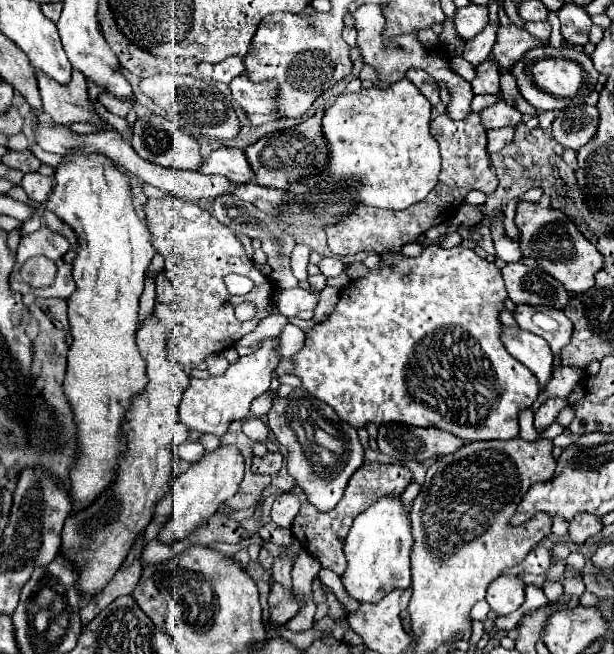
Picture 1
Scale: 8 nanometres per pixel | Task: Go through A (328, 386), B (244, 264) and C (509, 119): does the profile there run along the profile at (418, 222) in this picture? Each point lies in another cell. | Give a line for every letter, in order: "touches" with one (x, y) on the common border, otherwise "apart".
A: touches (391, 251)
B: apart
C: touches (481, 123)

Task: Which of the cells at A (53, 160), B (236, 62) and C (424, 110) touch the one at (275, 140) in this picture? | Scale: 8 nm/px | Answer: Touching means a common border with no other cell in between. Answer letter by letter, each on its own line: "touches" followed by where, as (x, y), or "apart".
A: apart
B: apart
C: touches (325, 153)

